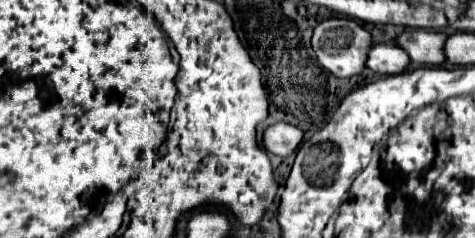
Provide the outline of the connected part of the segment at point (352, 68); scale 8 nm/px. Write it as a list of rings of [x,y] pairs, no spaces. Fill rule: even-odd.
[[[333,17],[333,19],[321,21],[313,29],[311,47],[313,47],[315,55],[317,55],[317,61],[325,69],[329,69],[335,77],[353,77],[353,75],[359,75],[363,71],[363,67],[365,67],[367,51],[371,47],[371,35],[353,19]]]

